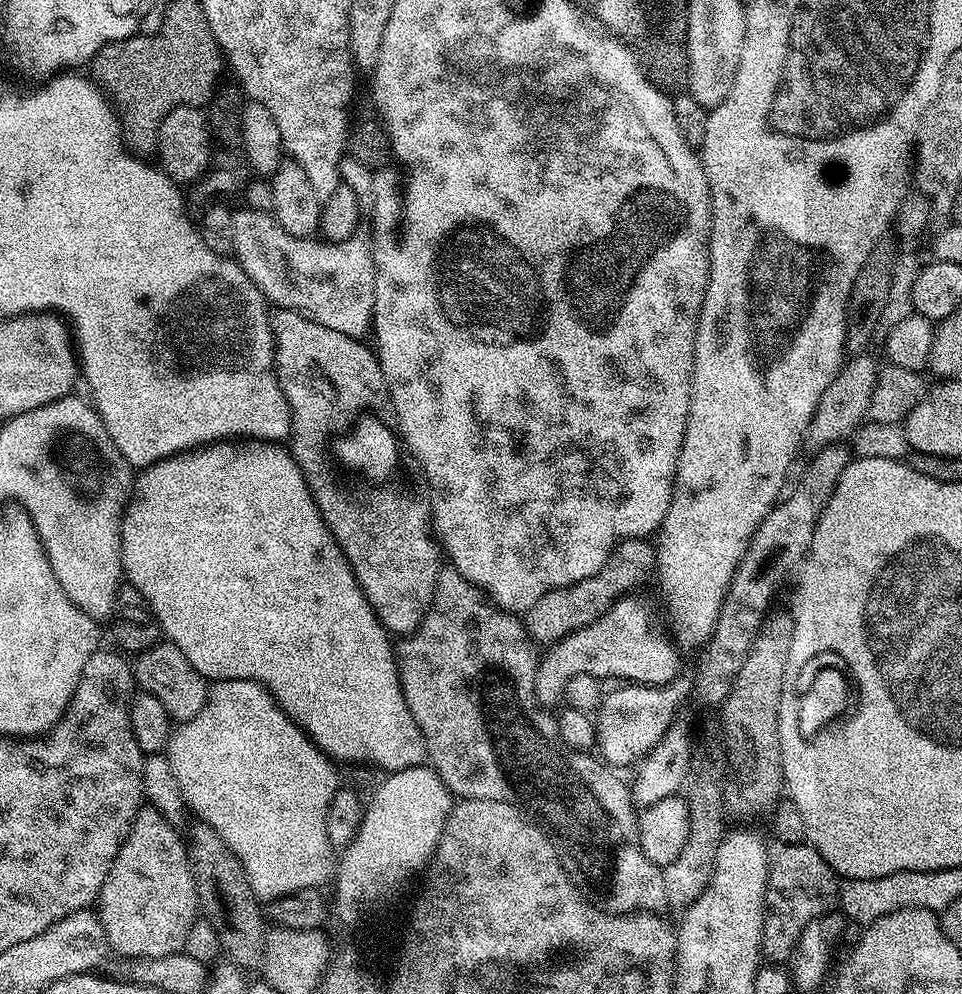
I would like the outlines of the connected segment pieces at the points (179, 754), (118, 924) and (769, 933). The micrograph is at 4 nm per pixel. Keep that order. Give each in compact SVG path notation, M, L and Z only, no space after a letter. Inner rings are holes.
M221 680L213 683L208 689L208 697L202 710L198 710L194 718L183 721L169 736L166 755L170 762L170 770L174 770L178 790L182 790L185 805L191 811L193 808L200 815L197 817L203 823L209 824L220 835L222 842L226 842L226 846L234 850L238 862L242 862L242 870L246 870L246 878L257 900L271 902L295 892L305 891L305 889L320 890L323 889L322 886L327 880L329 883L334 872L334 850L326 838L326 806L330 806L330 798L334 798L337 788L342 784L339 774L336 773L337 765L317 748L313 740L308 739L308 733L281 710L276 699L261 684L255 684L252 680ZM300 876L308 876L304 884L300 881Z
M140 807L106 882L102 882L94 911L102 922L109 949L117 957L162 958L184 950L186 933L198 919L198 901L186 840L176 832L177 827L166 822L158 810Z
M785 844L779 850L781 852L777 856L775 853L771 857L768 869L760 943L763 959L776 966L791 961L800 935L808 923L828 915L837 907L842 883L841 877L811 844Z

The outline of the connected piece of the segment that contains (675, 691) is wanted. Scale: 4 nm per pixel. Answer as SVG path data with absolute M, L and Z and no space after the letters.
M677 675L670 684L653 686L650 684L625 683L616 686L612 693L605 695L594 716L596 726L596 748L603 763L608 766L632 764L644 759L648 751L656 745L658 738L676 723L680 703L692 691L693 677Z

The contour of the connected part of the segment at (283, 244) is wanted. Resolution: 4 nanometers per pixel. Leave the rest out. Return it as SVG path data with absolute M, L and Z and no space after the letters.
M247 206L241 209L241 212L236 210L232 214L234 222L232 252L240 269L252 279L254 286L258 286L265 301L271 302L276 308L285 308L302 314L330 330L338 330L338 334L357 338L367 337L372 326L374 282L376 281L371 239L367 235L357 234L346 242L330 244L320 238L292 236L284 231L284 227L279 224L275 215L267 212L254 212Z

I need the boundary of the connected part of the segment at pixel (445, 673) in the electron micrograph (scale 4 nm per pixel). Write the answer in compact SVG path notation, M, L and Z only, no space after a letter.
M451 566L441 567L436 576L436 589L432 595L432 605L424 616L424 621L411 636L405 636L395 645L396 668L400 672L400 685L402 694L406 698L406 706L418 726L418 730L424 735L424 746L427 759L431 767L440 775L440 781L447 786L453 797L460 800L493 800L494 802L506 802L519 806L535 823L543 828L548 840L554 846L556 857L560 859L560 865L573 884L580 890L580 895L589 904L595 904L603 912L623 914L625 912L655 912L661 911L660 907L668 904L666 898L666 886L664 885L664 873L657 864L650 862L646 854L642 854L642 848L638 842L637 809L632 803L632 793L626 780L615 776L611 767L605 766L595 755L586 752L576 752L568 748L560 740L556 726L555 715L547 707L536 702L536 670L538 667L538 648L530 639L524 628L524 621L519 615L504 611L503 608L487 599L479 588L474 587L462 574L458 574Z

